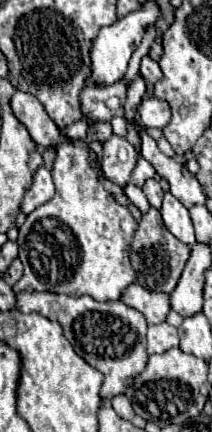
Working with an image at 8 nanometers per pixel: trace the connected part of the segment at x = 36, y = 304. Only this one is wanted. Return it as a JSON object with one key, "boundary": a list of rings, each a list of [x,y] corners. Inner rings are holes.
{"boundary":[[[19,293],[17,309],[23,313],[35,311],[51,321],[61,323],[65,337],[73,345],[75,353],[105,375],[105,381],[101,387],[103,399],[111,399],[115,395],[125,393],[127,387],[133,383],[133,379],[147,365],[147,351],[145,351],[147,321],[137,309],[125,305],[123,301],[99,303],[87,295],[69,297],[69,295],[57,295],[57,293]]]}

